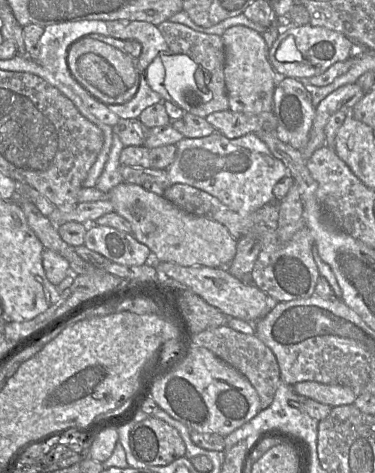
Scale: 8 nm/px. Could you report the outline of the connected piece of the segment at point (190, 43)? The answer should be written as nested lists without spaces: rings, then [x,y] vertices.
[[[169,20],[157,28],[164,37],[168,50],[161,52],[147,68],[149,86],[185,112],[206,118],[211,113],[229,110],[225,84],[225,51],[222,36],[195,31]]]

